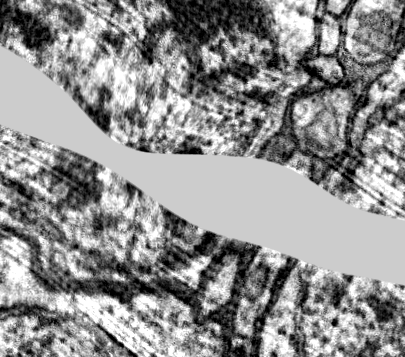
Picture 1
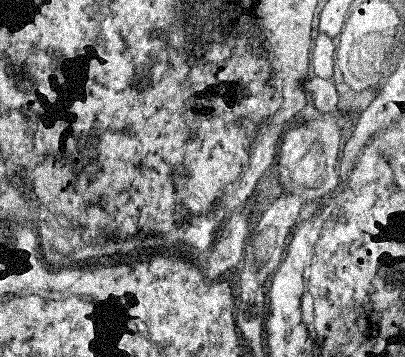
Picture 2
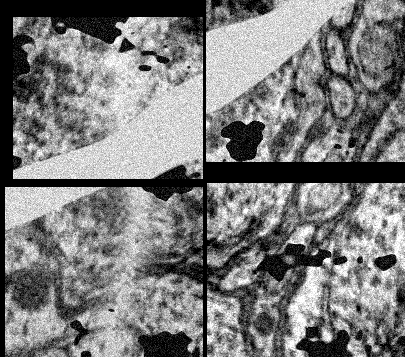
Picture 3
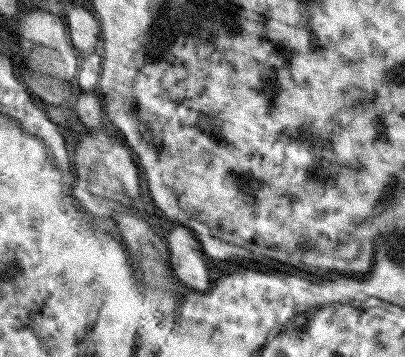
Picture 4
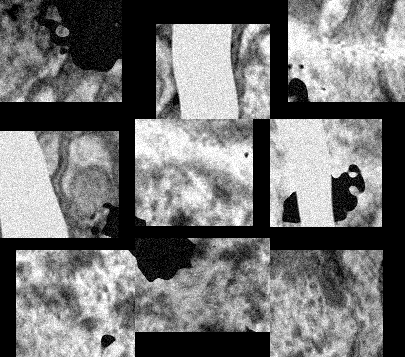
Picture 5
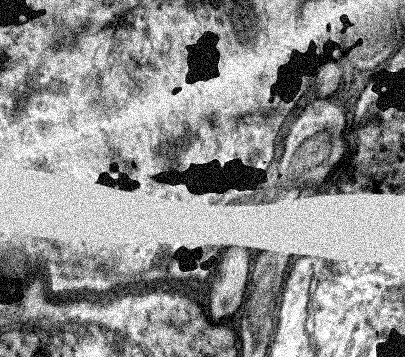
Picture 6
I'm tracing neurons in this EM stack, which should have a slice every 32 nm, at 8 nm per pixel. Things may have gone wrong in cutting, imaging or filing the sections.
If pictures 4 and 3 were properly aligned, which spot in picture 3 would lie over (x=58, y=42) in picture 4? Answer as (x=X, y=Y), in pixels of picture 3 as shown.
(x=365, y=23)

